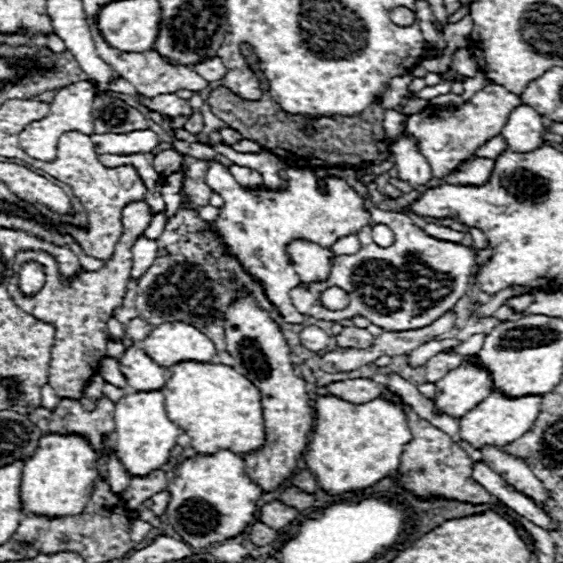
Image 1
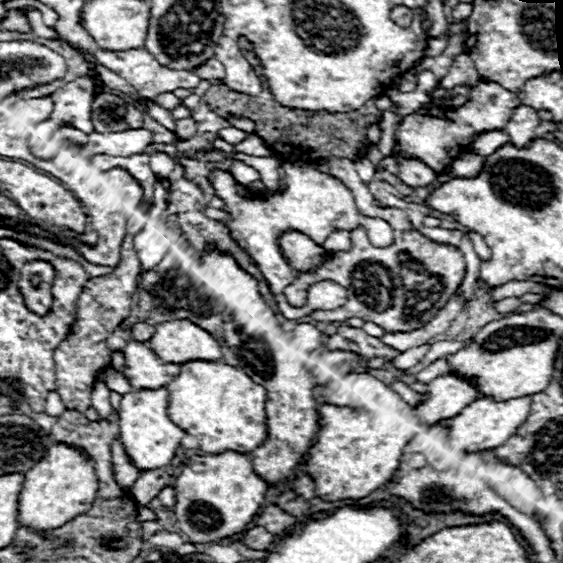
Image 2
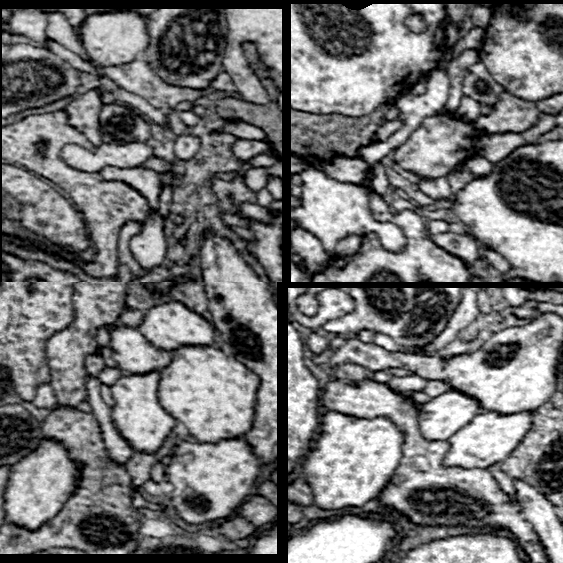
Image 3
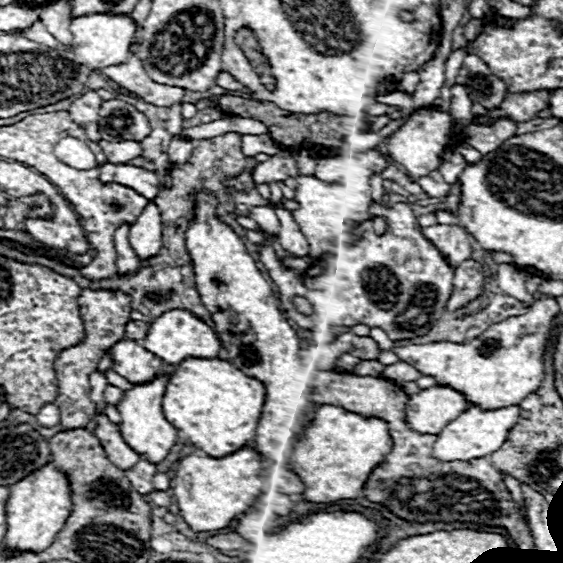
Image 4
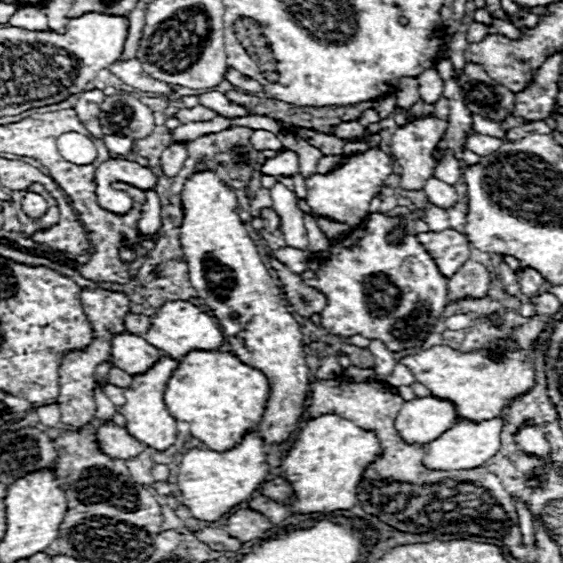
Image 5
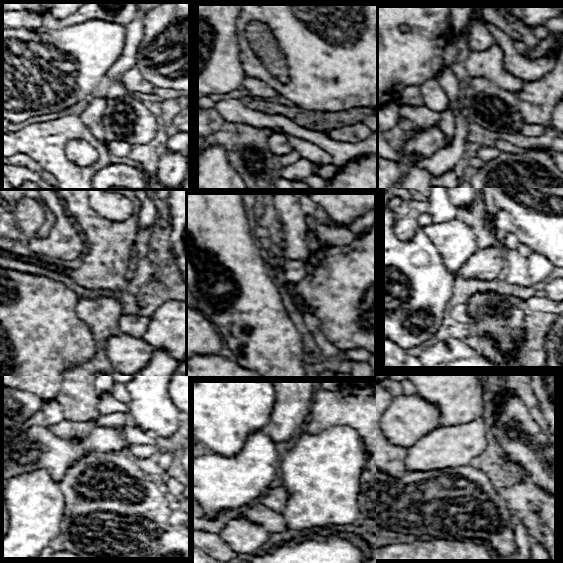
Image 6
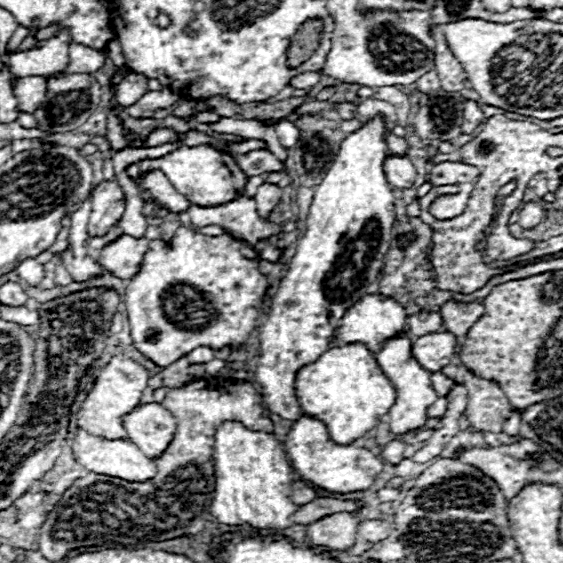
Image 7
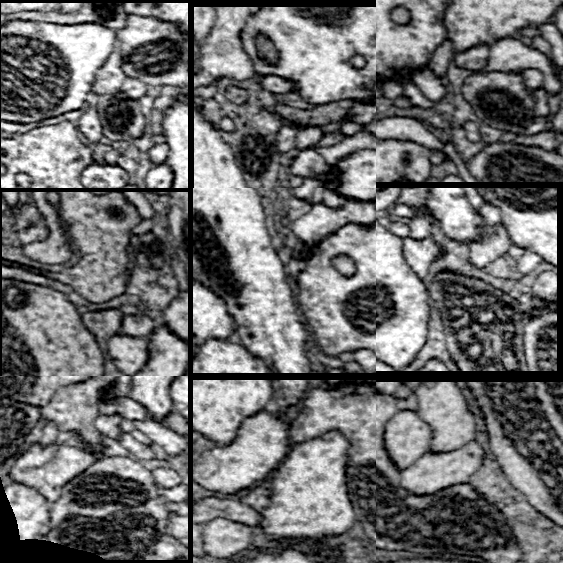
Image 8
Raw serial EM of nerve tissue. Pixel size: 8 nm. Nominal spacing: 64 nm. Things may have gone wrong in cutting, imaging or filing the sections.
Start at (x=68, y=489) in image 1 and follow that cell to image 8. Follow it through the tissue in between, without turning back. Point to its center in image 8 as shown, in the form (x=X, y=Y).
(x=25, y=516)

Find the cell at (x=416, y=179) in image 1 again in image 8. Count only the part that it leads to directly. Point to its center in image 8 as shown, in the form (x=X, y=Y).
(x=448, y=204)

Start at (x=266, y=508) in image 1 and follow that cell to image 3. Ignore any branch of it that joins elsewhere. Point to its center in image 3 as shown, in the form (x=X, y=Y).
(x=258, y=512)

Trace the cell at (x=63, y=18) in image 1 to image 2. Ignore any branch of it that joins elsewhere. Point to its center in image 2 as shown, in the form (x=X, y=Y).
(x=68, y=4)

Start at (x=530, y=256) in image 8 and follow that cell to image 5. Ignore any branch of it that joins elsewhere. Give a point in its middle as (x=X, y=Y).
(x=531, y=280)

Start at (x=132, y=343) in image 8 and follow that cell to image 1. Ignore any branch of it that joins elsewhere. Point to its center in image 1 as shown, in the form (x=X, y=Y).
(x=143, y=374)

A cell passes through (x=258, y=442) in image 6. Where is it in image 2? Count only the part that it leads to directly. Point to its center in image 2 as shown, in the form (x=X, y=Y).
(x=217, y=496)

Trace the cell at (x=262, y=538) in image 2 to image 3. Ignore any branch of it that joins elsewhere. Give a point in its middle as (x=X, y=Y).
(x=235, y=529)

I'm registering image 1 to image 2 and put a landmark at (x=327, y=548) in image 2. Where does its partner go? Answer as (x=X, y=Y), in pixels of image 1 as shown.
(x=323, y=545)

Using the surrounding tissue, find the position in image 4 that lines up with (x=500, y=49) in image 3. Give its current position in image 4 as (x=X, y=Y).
(x=492, y=41)

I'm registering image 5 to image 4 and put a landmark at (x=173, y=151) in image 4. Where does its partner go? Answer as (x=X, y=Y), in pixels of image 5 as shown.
(x=174, y=146)

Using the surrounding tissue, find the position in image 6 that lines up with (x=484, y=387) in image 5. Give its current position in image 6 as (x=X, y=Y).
(x=475, y=382)

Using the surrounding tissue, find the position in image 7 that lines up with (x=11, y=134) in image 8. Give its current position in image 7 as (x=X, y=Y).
(x=551, y=131)

